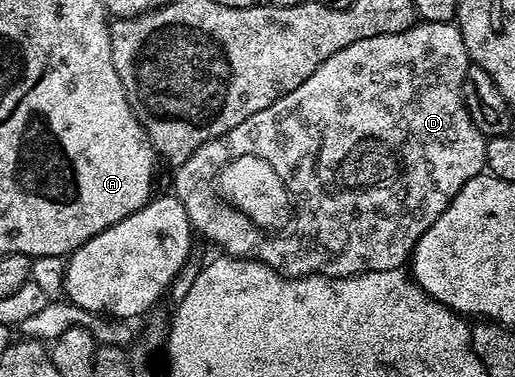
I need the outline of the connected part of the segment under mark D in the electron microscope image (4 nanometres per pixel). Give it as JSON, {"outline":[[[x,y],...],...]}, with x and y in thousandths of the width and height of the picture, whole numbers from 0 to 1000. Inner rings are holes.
{"outline":[[[821,56],[808,61],[800,77],[788,77],[777,88],[732,93],[724,103],[701,103],[693,114],[654,135],[639,156],[631,156],[631,167],[623,167],[623,178],[616,178],[616,188],[608,188],[608,199],[600,199],[600,210],[592,210],[592,220],[584,220],[584,231],[561,241],[561,252],[538,263],[528,279],[515,284],[515,294],[499,294],[499,305],[483,305],[483,316],[476,316],[476,326],[464,326],[460,337],[447,342],[437,358],[412,374],[400,374],[396,385],[383,390],[383,401],[375,401],[375,411],[367,411],[367,422],[359,422],[359,432],[338,451],[338,520],[346,523],[350,538],[359,549],[371,584],[371,605],[381,621],[396,618],[406,637],[419,639],[433,658],[427,663],[435,674],[450,682],[476,682],[482,692],[505,692],[520,703],[524,714],[548,724],[551,735],[600,735],[606,729],[689,735],[697,724],[738,724],[757,714],[783,714],[792,700],[798,674],[806,668],[806,647],[817,634],[817,623],[825,623],[825,613],[833,613],[833,602],[841,602],[841,592],[858,570],[864,549],[872,549],[872,538],[895,507],[895,496],[903,496],[903,485],[911,485],[911,475],[932,467],[946,446],[946,424],[942,422],[946,366],[938,361],[934,347],[926,347],[926,337],[911,316],[911,294],[899,271],[899,223],[907,207],[909,170],[907,127],[891,69],[883,61]],[[530,385],[538,385],[538,411],[542,411],[538,422],[557,416],[557,443],[530,443]],[[483,416],[511,427],[522,443],[518,459],[511,459],[511,443],[503,454],[507,485],[499,496],[503,501],[499,512],[522,507],[522,528],[526,533],[538,528],[530,538],[534,549],[542,544],[542,554],[546,554],[542,581],[534,592],[538,602],[534,597],[522,602],[522,597],[503,592],[483,560],[476,560],[429,496],[429,464],[437,459],[441,443],[449,443],[449,427],[460,432],[460,422],[483,422]]]}

